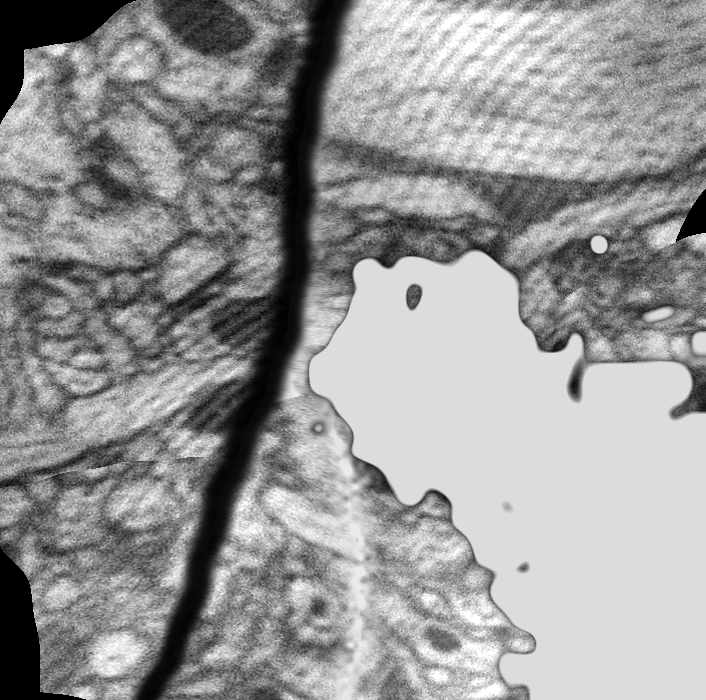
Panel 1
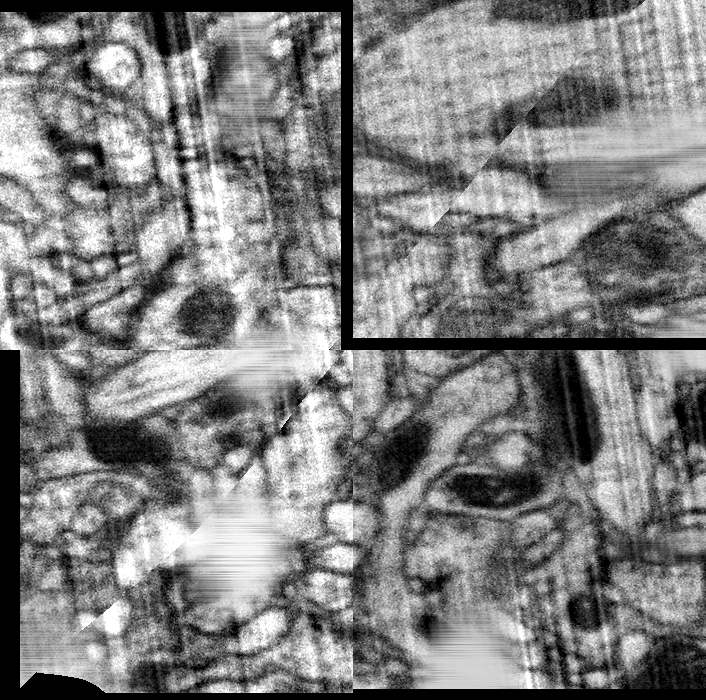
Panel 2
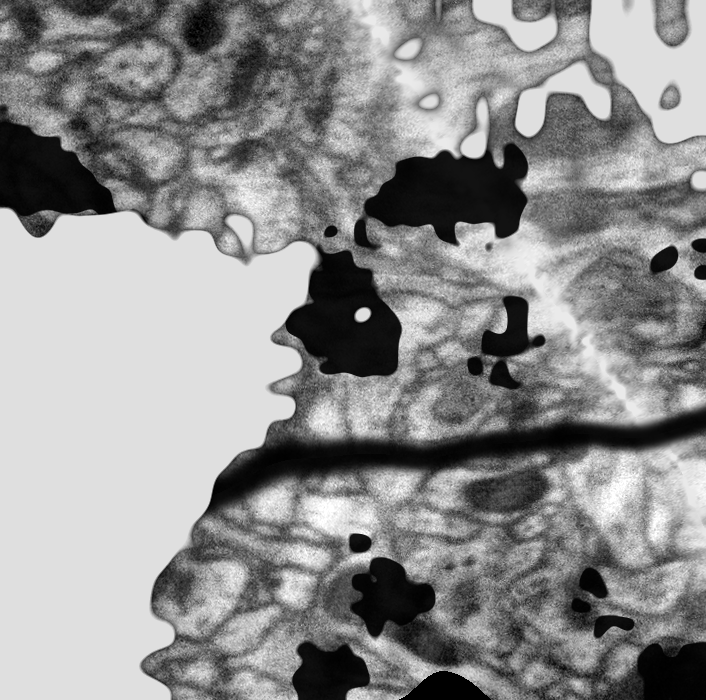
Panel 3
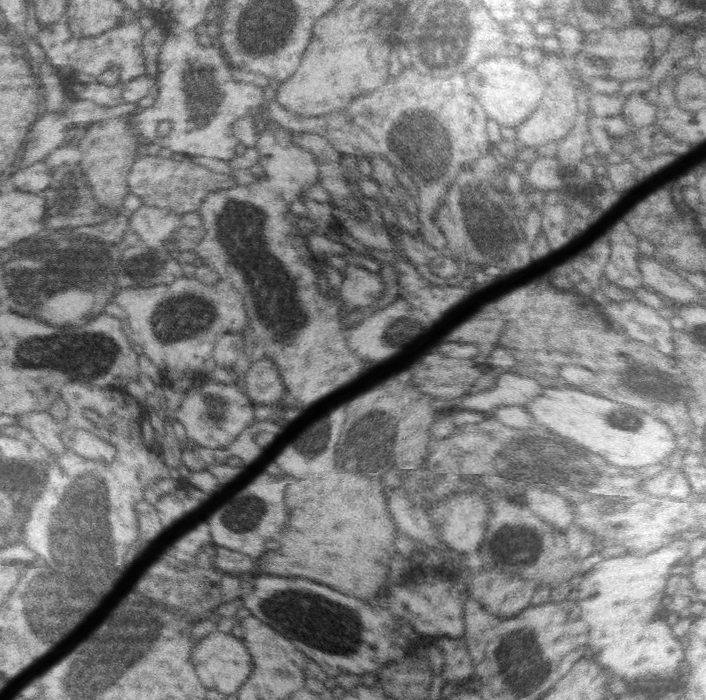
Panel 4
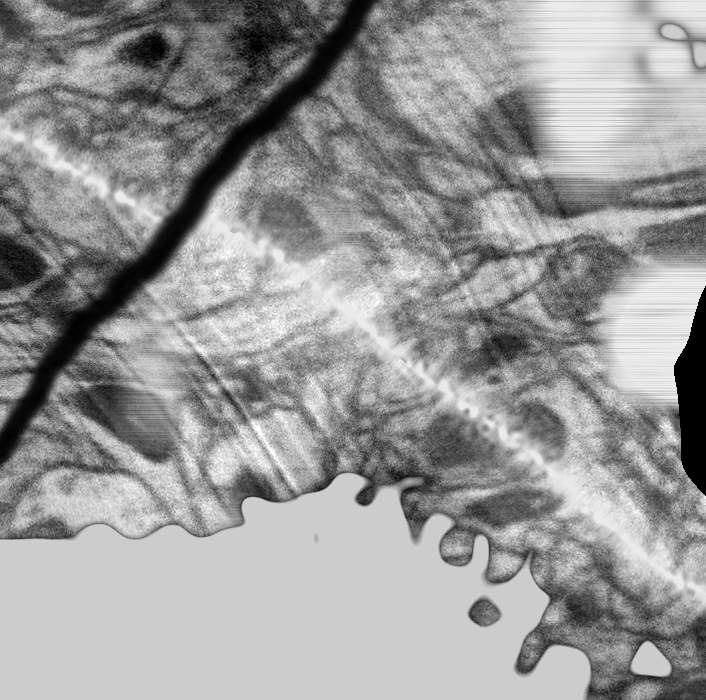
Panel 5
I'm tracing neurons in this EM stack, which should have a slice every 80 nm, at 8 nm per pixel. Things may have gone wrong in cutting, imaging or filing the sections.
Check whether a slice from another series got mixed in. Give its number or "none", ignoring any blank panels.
4

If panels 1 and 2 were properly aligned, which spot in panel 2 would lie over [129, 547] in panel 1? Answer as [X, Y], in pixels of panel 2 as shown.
[104, 537]

